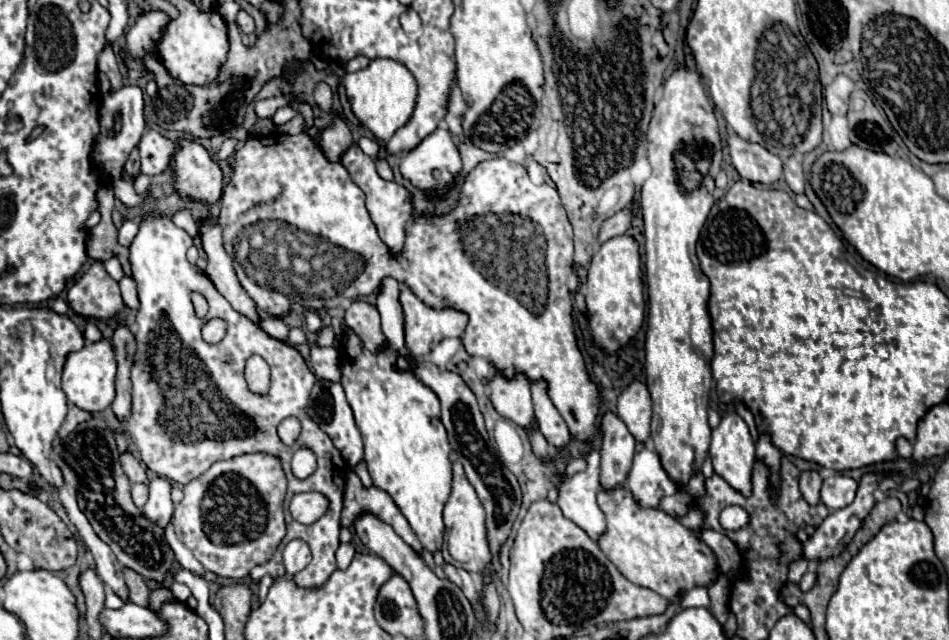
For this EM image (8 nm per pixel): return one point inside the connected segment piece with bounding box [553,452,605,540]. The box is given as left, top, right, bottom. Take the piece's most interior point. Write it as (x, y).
(576, 497)

